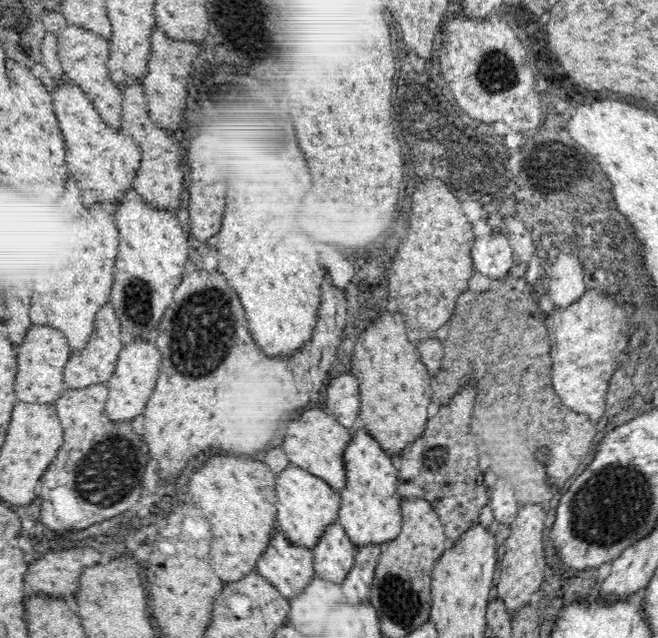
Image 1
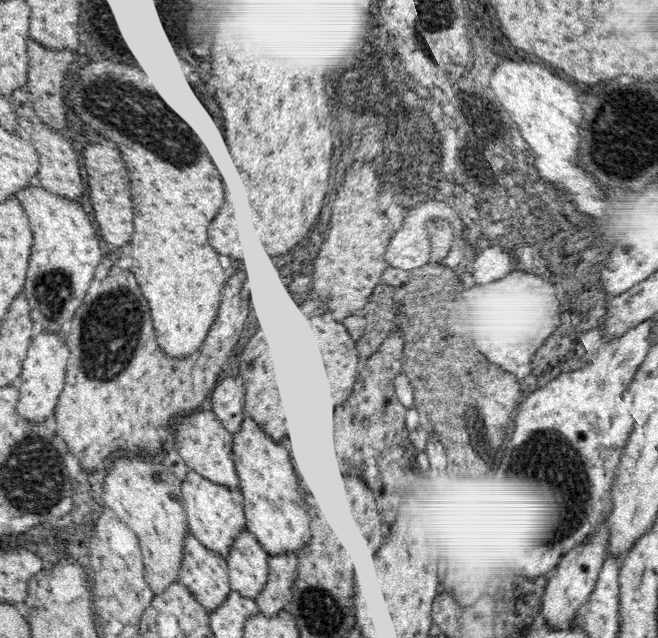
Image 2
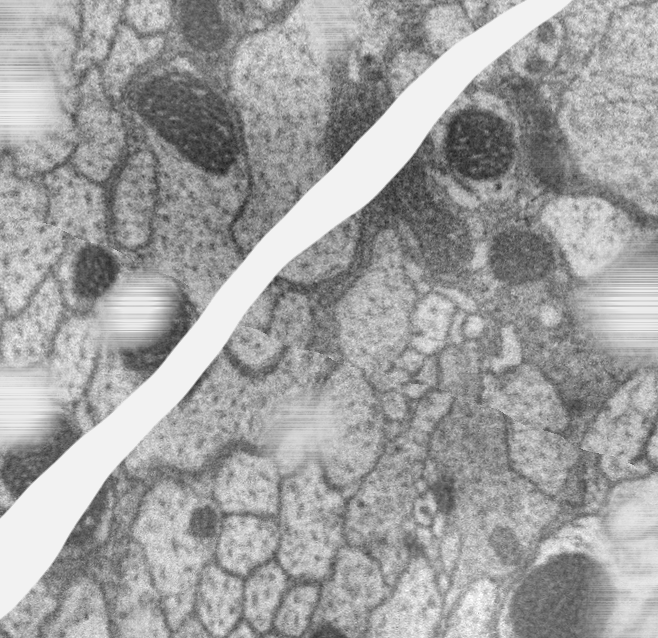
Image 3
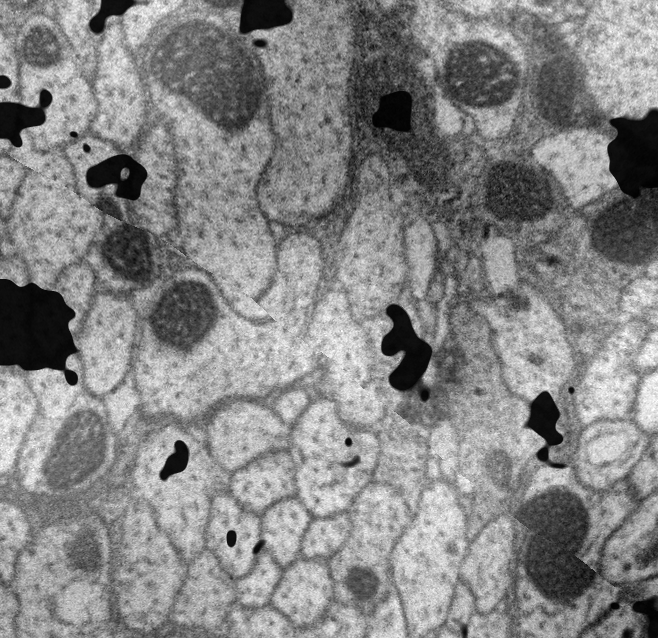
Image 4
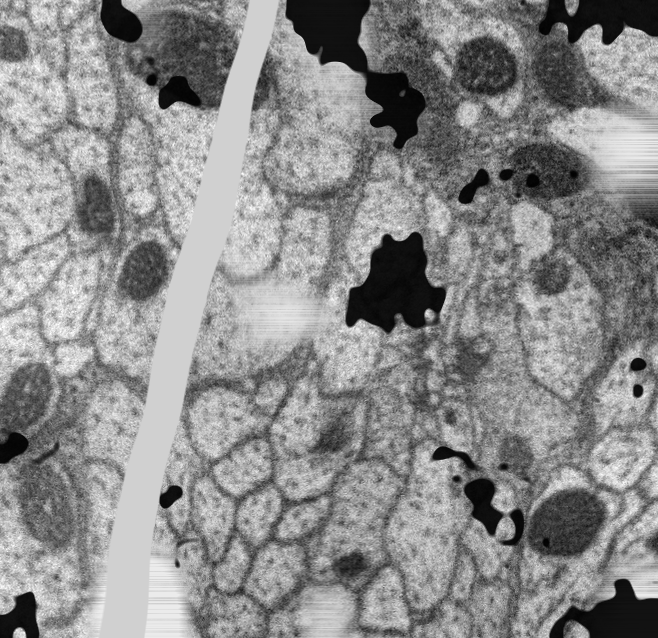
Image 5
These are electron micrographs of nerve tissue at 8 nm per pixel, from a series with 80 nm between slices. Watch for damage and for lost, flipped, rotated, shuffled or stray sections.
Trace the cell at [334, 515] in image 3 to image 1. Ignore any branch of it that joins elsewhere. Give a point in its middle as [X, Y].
[371, 510]

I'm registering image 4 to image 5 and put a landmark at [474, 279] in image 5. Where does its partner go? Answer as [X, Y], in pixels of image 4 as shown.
[452, 293]

